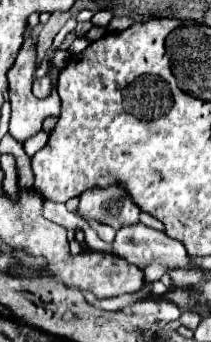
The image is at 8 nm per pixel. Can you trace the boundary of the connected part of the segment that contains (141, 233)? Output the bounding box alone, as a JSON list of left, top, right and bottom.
[114,222,190,282]

